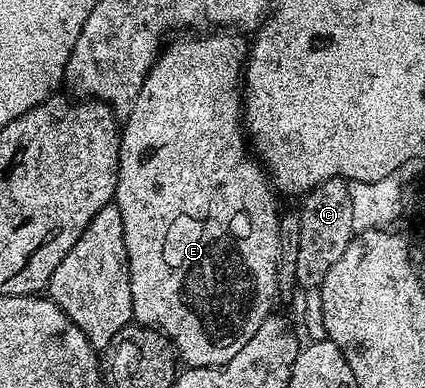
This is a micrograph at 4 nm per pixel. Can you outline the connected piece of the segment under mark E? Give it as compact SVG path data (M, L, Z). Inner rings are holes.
M195 32L192 33L195 34L192 38L179 36L176 37L179 38L176 42L168 41L160 50L159 58L153 64L149 76L145 76L141 92L137 92L137 104L133 104L133 112L129 112L121 126L123 139L113 204L121 212L121 224L125 228L125 252L129 256L129 276L133 292L131 317L138 325L160 330L171 341L174 353L179 353L187 361L188 367L223 366L233 360L233 356L237 356L237 352L241 352L241 348L245 348L245 344L253 340L253 332L261 328L267 315L272 313L274 306L271 305L277 302L281 207L275 203L277 194L273 183L260 159L253 153L245 133L243 72L249 46L245 38L243 42L242 36L235 33L239 32Z

